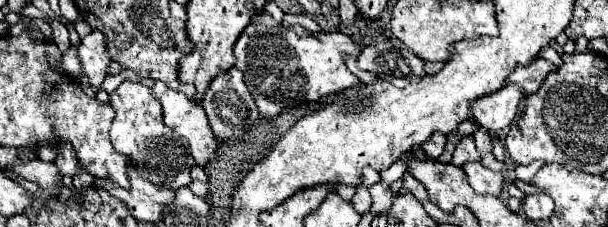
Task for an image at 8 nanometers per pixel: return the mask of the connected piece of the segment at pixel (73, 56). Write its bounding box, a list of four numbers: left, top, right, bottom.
[61,23,81,75]

